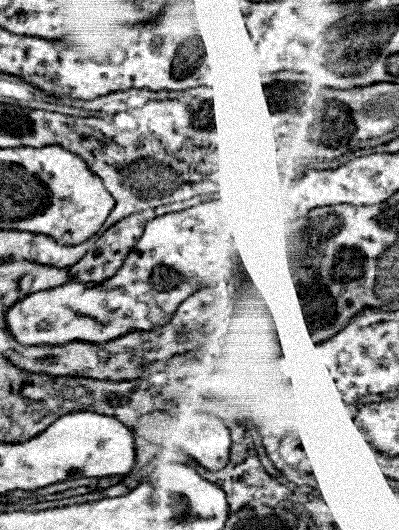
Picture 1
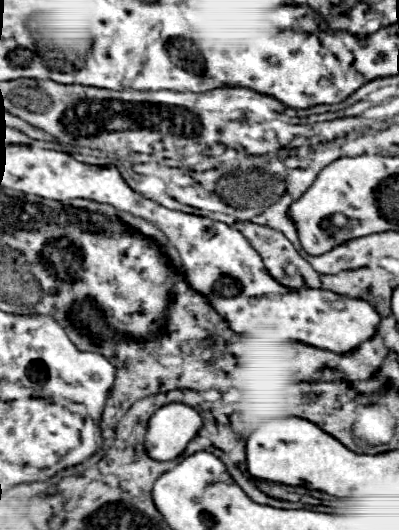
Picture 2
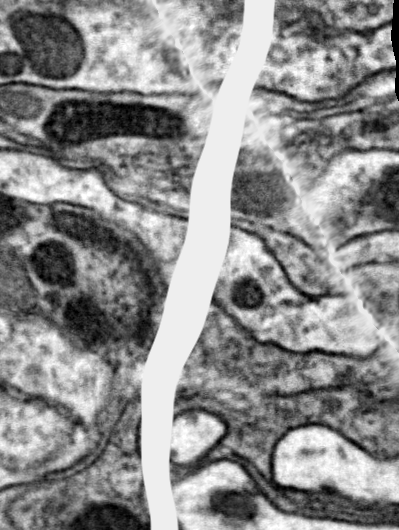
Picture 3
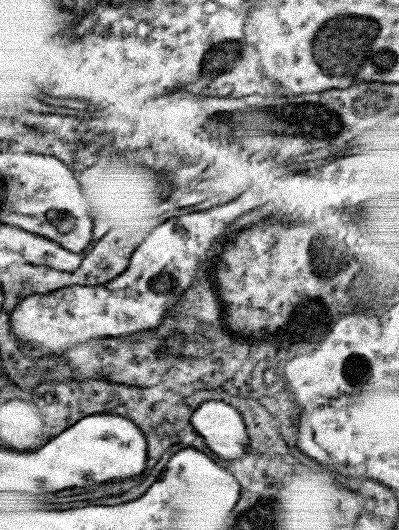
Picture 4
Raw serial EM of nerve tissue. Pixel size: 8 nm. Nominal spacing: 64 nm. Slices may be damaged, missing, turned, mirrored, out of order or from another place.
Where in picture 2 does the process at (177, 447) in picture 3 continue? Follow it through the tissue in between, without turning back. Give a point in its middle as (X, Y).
(170, 432)

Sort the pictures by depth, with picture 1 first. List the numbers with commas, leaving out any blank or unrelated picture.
1, 3, 2, 4

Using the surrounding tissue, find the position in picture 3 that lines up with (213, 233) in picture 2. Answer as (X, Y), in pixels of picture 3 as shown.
(235, 242)

